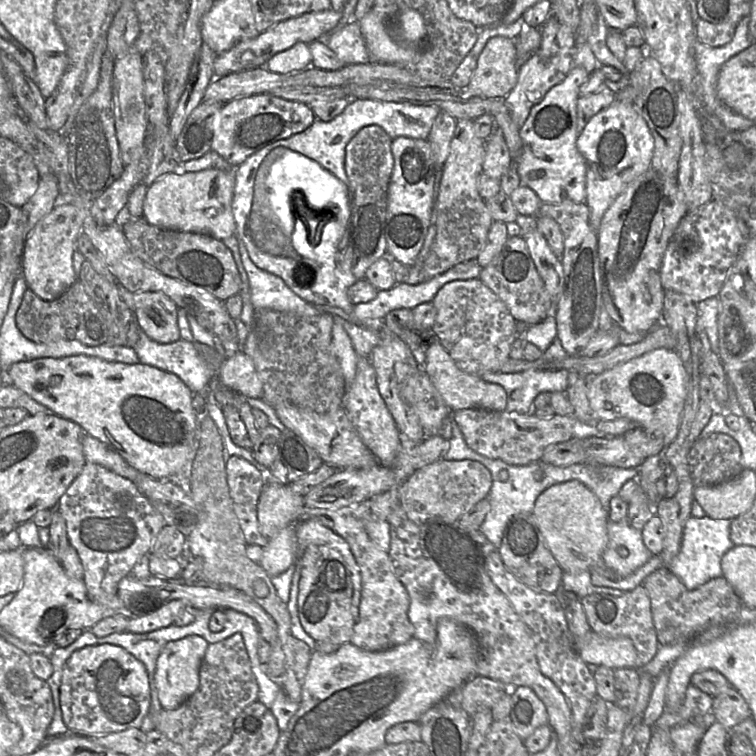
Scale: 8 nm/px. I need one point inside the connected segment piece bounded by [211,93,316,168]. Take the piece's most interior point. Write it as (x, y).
(245, 125)

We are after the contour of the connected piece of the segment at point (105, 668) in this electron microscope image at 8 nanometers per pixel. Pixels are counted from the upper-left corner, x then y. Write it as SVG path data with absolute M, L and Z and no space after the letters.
M111 644L86 646L73 652L63 668L59 697L69 733L86 737L140 728L151 705L144 664L124 648Z

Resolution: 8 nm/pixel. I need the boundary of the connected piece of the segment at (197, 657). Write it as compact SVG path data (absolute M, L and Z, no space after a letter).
M198 635L168 642L161 650L154 672L154 683L163 709L172 710L187 700L199 686L199 669L208 648L208 642Z

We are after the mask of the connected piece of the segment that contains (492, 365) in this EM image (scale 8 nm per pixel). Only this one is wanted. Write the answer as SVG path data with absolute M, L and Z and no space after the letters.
M479 278L445 284L439 289L432 303L436 309L436 318L431 329L434 338L446 349L457 367L469 374L481 376L487 372L500 372L501 367L509 359L512 342L526 328L525 324L517 323L504 302Z

